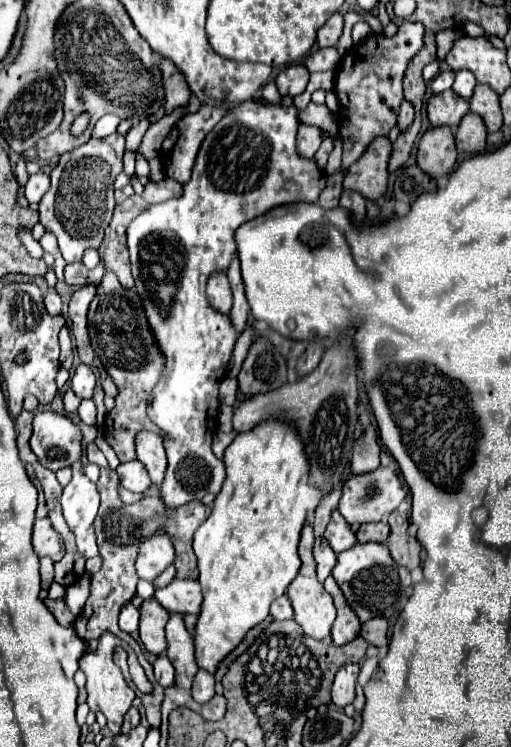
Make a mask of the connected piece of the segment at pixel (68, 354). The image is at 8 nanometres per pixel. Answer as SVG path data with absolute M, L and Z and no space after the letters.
M67 328L61 330L59 342L61 342L61 368L71 370L73 365L73 344L70 330L67 330Z

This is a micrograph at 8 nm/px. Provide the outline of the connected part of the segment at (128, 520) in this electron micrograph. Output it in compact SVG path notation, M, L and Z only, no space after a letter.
M91 442L87 446L87 458L89 458L89 462L93 462L93 464L97 464L101 468L101 478L97 480L97 488L99 488L99 494L101 494L101 508L99 508L99 514L95 518L95 534L97 534L97 546L99 546L99 556L103 558L103 566L101 566L99 572L95 572L91 576L91 596L89 596L81 616L75 622L75 630L83 640L99 638L105 630L109 630L115 636L119 636L121 640L125 640L135 650L135 654L139 656L141 666L145 668L147 678L151 680L151 684L155 688L155 692L151 696L143 696L145 698L143 700L145 716L147 716L147 722L151 724L151 728L159 728L159 724L161 724L163 688L155 682L153 668L147 662L141 644L137 640L133 640L127 632L123 632L117 626L117 616L121 612L121 606L125 602L129 602L136 594L139 577L136 573L135 562L138 556L139 544L145 542L147 538L151 538L151 534L155 534L157 530L163 530L173 542L177 578L193 578L193 580L197 578L199 572L197 572L197 560L195 560L191 542L193 542L195 528L205 522L205 518L211 514L211 508L205 506L203 502L189 502L189 504L183 504L183 506L171 510L171 508L161 504L161 498L143 498L141 502L127 506L127 504L123 504L123 500L119 496L119 490L117 490L119 488L117 472L109 468L107 458L103 456L103 452L97 448L95 442Z

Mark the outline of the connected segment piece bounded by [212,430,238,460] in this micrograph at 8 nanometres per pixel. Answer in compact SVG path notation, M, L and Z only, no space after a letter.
M232 430L230 433L226 434L223 432L218 432L213 438L212 451L217 458L223 459L225 449L234 440L238 433Z

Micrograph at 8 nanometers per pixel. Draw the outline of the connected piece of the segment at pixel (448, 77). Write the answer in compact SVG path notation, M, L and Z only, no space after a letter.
M453 70L439 72L439 74L433 78L433 82L431 82L431 88L433 88L433 92L435 92L435 94L439 94L439 92L445 92L445 90L449 90L449 88L453 86L453 80L455 80L455 72L453 72Z

